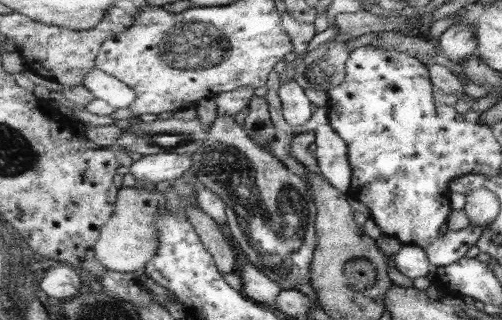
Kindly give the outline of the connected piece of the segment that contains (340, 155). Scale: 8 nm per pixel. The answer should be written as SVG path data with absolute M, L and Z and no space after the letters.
M330 125L314 130L314 140L318 150L315 152L318 167L323 177L343 194L347 194L351 184L351 166L347 158L347 143Z

